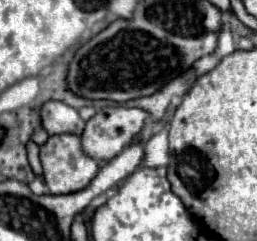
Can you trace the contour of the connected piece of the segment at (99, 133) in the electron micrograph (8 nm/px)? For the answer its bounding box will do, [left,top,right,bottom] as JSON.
[82,106,148,162]

